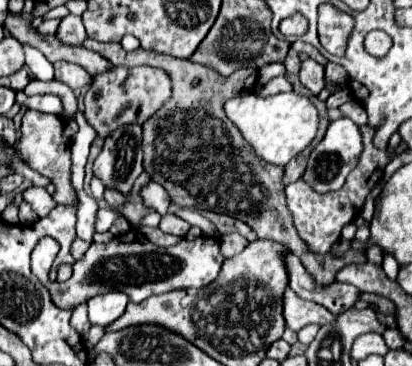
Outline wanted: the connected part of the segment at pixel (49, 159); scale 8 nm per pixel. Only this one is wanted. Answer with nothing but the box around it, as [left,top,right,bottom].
[18,111,76,207]

